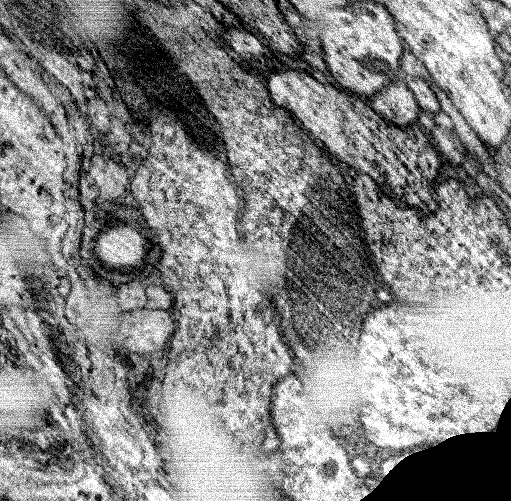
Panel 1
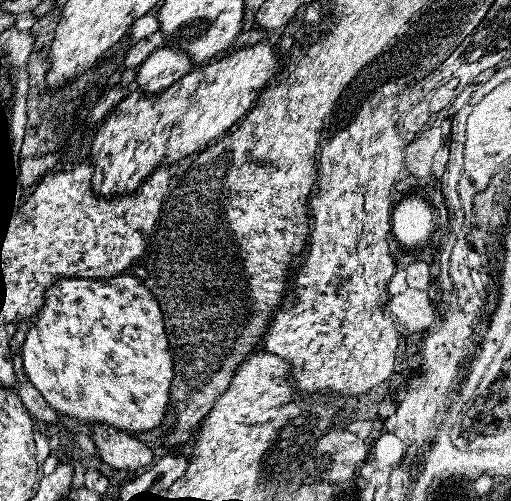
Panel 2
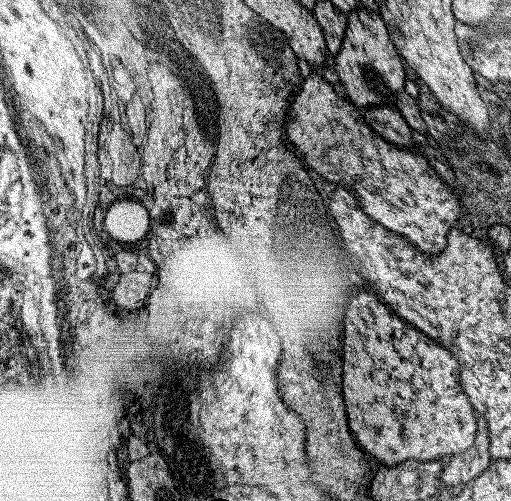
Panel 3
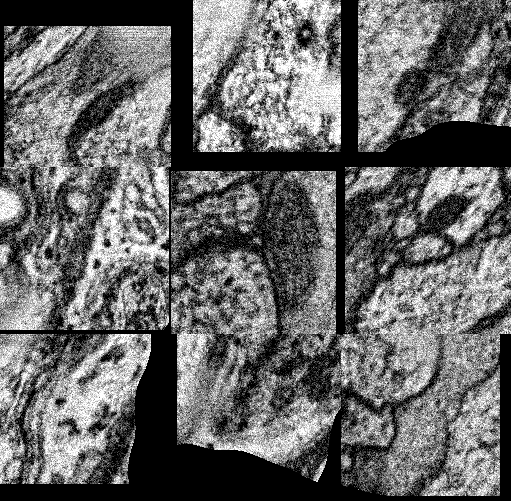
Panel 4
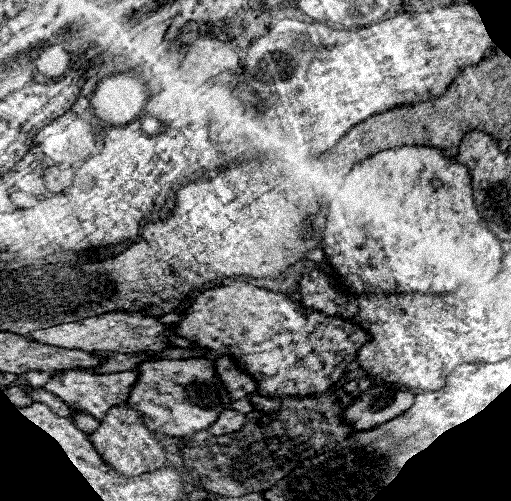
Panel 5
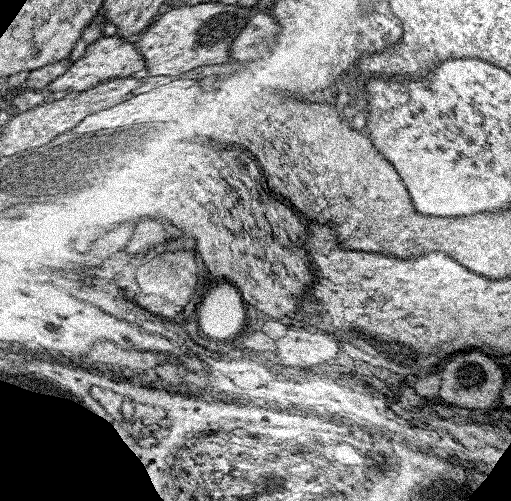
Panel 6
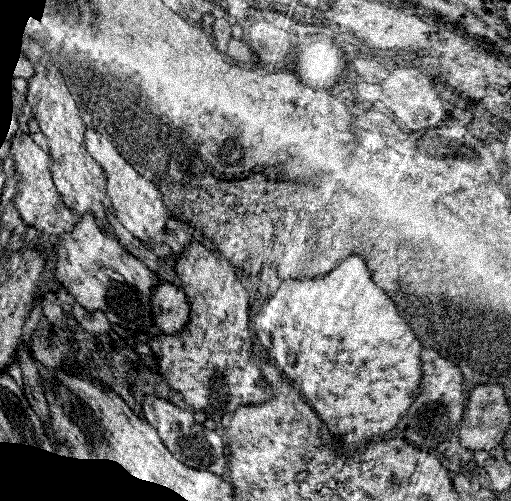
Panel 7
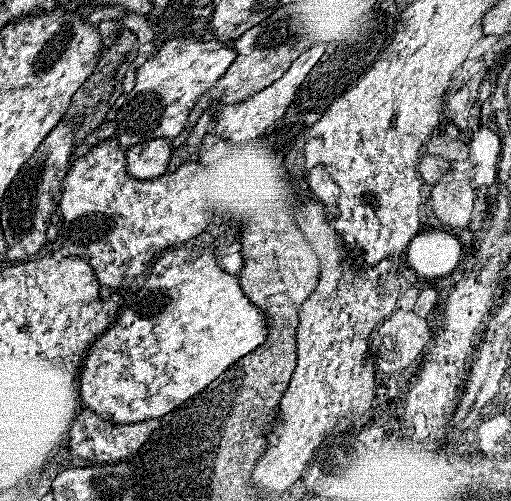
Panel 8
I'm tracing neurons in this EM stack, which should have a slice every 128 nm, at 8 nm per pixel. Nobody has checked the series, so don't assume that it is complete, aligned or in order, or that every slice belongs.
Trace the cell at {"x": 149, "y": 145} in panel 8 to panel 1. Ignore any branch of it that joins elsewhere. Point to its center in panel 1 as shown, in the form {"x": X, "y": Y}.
{"x": 395, "y": 103}

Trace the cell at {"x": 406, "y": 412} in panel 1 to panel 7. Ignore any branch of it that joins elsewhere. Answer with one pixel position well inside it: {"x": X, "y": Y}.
{"x": 332, "y": 344}

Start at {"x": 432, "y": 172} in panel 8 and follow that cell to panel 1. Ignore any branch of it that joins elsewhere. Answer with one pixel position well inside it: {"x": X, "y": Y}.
{"x": 119, "y": 137}

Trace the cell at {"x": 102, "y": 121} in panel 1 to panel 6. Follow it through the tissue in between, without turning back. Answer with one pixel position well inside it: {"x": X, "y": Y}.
{"x": 113, "y": 242}

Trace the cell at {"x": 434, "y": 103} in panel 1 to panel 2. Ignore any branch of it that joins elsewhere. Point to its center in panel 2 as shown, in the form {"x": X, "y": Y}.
{"x": 136, "y": 55}

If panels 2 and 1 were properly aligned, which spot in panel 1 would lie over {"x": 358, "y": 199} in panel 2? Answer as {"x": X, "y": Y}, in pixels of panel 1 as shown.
{"x": 179, "y": 203}

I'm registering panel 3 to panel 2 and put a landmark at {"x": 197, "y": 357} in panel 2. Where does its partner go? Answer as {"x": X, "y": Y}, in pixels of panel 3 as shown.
{"x": 324, "y": 370}

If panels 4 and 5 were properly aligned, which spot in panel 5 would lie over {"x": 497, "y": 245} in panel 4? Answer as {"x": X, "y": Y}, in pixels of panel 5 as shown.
{"x": 184, "y": 332}

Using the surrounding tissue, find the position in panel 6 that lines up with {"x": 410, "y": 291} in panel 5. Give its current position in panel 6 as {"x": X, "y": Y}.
{"x": 442, "y": 68}

